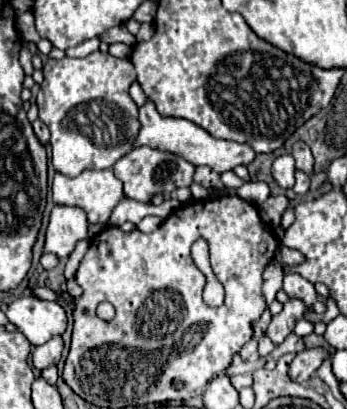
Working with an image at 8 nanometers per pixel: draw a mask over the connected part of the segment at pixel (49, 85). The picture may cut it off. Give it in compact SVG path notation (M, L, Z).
M93 52L87 58L49 58L43 66L45 80L37 94L39 118L51 130L51 162L65 176L79 176L87 168L111 168L125 156L139 130L137 106L129 96L135 68L127 58Z

